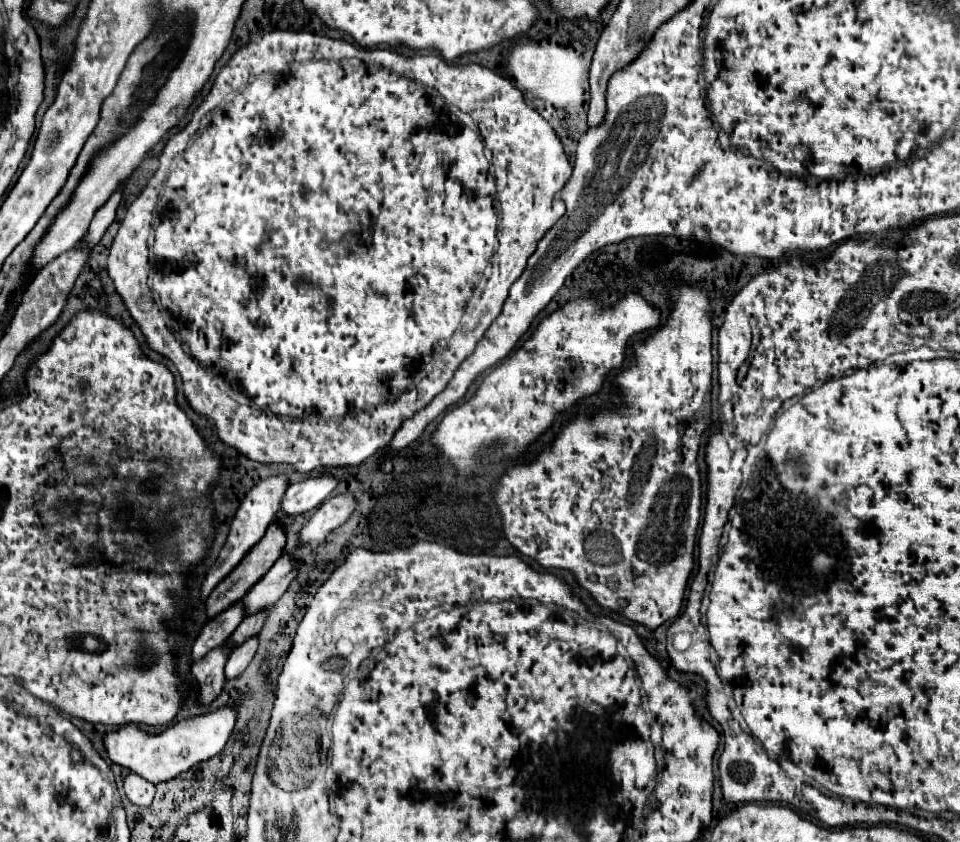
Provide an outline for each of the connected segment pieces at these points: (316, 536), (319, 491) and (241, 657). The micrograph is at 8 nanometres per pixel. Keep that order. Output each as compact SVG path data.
M343 492L343 494L337 494L333 498L329 498L313 516L311 520L303 526L301 530L301 540L303 542L323 542L323 538L335 530L337 526L341 526L349 516L351 512L355 510L355 496L351 492Z
M321 472L319 476L307 478L303 482L295 482L287 488L281 508L285 514L303 514L315 510L323 500L335 490L337 478L329 472Z
M251 636L251 640L245 640L243 644L239 644L239 648L235 648L227 660L227 668L225 668L225 674L227 674L227 680L231 678L237 678L245 668L247 664L251 662L255 650L257 650L257 644L259 644L259 638L257 636Z

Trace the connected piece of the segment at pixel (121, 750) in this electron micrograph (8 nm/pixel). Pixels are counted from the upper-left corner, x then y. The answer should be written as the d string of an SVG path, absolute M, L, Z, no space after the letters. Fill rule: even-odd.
M235 704L227 706L227 708L217 708L217 710L205 712L201 716L179 720L177 724L173 724L171 728L167 728L165 732L161 732L157 736L147 734L147 732L139 730L137 726L123 726L105 736L105 748L109 752L109 758L115 764L133 770L135 774L139 774L141 778L145 778L153 784L167 782L167 780L175 778L177 774L187 772L191 766L219 754L233 734L237 712L239 710Z

